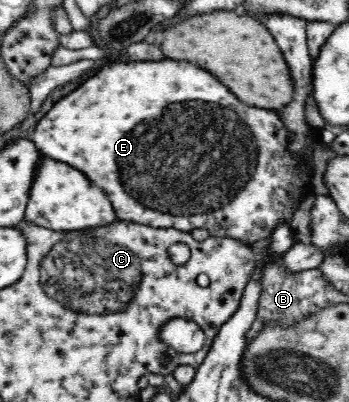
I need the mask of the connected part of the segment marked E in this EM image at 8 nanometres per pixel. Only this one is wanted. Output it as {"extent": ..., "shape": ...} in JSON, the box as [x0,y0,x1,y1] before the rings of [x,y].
{"extent":[32,58,320,246],"shape":[[[164,58],[164,61],[113,62],[101,65],[96,70],[94,77],[90,77],[88,81],[84,81],[82,85],[62,97],[44,115],[44,119],[38,121],[34,135],[32,135],[32,141],[36,143],[36,147],[40,149],[42,155],[48,155],[48,157],[64,161],[64,163],[72,163],[72,167],[80,169],[82,173],[86,173],[90,177],[90,181],[94,181],[98,187],[102,187],[108,193],[120,220],[132,220],[142,225],[150,225],[156,228],[174,228],[185,232],[192,232],[194,229],[206,229],[210,236],[231,237],[251,246],[258,240],[270,237],[273,229],[282,220],[292,218],[294,211],[301,203],[300,199],[308,194],[306,193],[308,189],[311,190],[310,180],[312,175],[307,175],[305,171],[308,170],[309,172],[313,169],[312,151],[313,147],[320,142],[319,132],[310,129],[312,141],[306,147],[306,151],[298,153],[298,155],[289,153],[289,149],[287,149],[290,134],[282,123],[279,113],[268,111],[268,109],[248,107],[242,101],[238,101],[226,89],[226,85],[222,85],[208,71],[196,67],[188,61],[174,61],[174,59]]]}

